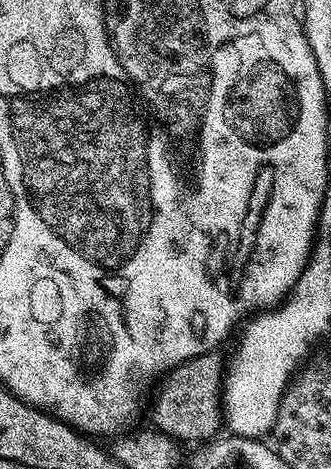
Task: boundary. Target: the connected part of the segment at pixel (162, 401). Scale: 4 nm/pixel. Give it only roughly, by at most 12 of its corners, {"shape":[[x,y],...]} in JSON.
{"shape":[[206,352],[163,373],[152,425],[206,442],[225,424],[225,360]]}

